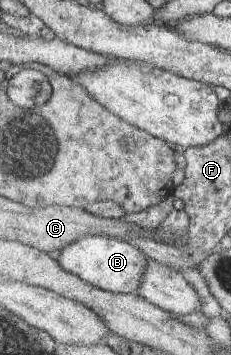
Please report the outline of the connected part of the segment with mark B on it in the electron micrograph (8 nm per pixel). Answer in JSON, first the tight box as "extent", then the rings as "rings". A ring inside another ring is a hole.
{"extent":[58,236,149,294],"rings":[[[105,236],[85,237],[62,249],[58,257],[63,269],[79,275],[91,285],[116,294],[138,294],[145,279],[149,257],[129,240]]]}

